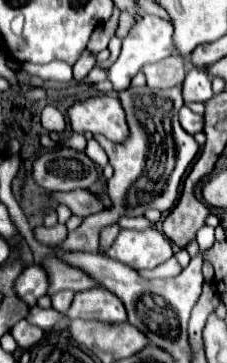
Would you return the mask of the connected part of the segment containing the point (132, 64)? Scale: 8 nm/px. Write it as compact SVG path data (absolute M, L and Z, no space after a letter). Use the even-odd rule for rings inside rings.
M143 16L141 24L133 26L125 36L121 54L107 72L107 80L113 84L113 92L119 94L125 88L129 88L131 78L141 70L141 66L145 66L145 62L159 62L171 54L173 54L173 26L167 20L161 20L159 16Z

